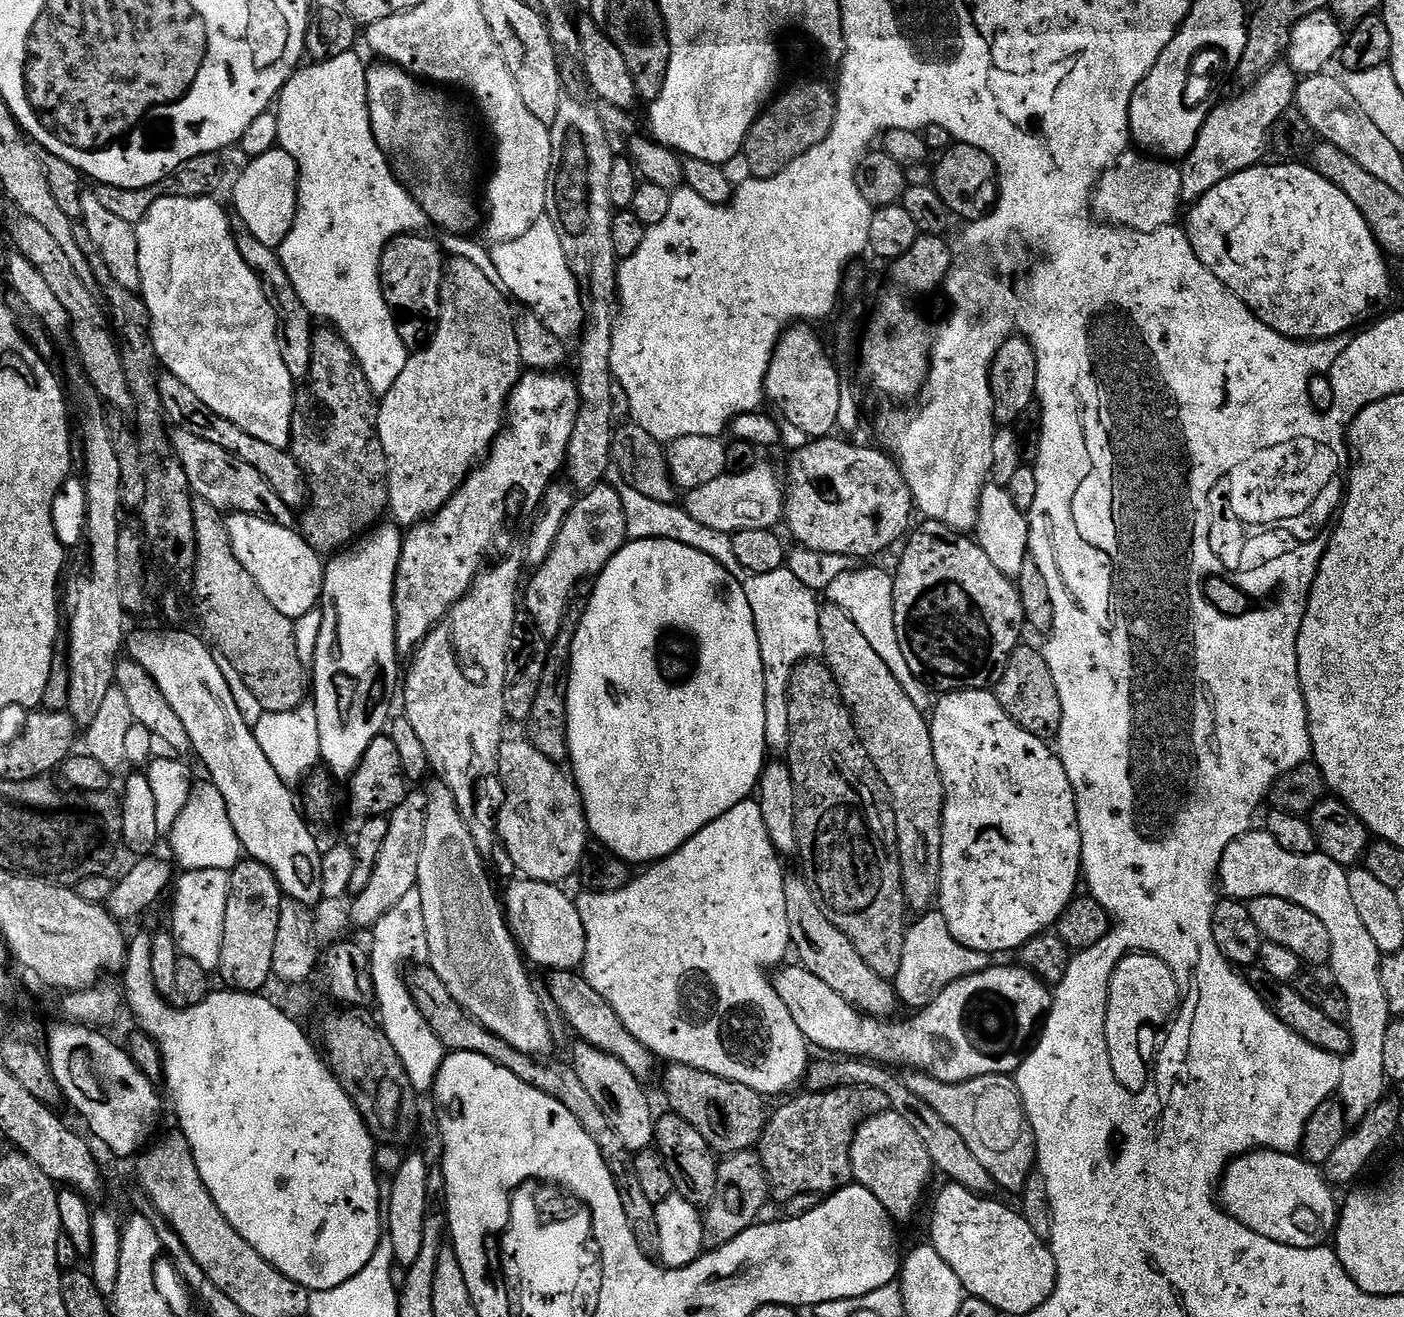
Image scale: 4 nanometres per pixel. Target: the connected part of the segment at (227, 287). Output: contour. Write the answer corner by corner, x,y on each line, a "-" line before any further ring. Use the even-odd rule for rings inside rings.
163,196
136,225
138,238
139,291
152,319
152,341
156,359
174,373
215,416
242,426
270,446
288,448
292,442
292,416
298,410
290,370
282,362
276,337
276,312
268,301
263,280
242,258
233,221
228,221
222,205
212,196
182,198

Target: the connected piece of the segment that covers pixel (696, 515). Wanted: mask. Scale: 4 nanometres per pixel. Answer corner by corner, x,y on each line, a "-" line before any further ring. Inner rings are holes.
756,464
745,472
731,472
687,493
686,507
690,518
694,518
694,522
702,522
702,526
710,526
710,530
729,534
742,530
775,529
776,523
779,525
784,518
786,492
781,477
779,480
768,464

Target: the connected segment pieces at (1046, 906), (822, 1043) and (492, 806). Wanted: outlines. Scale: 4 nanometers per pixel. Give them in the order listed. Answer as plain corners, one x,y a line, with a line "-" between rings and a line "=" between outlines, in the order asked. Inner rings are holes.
967,688
964,692
945,692
935,701
934,707
931,709
930,723
932,725
932,741
934,742
934,762
938,762
938,770
942,774
942,782
944,783
944,829
942,830
942,866
940,867
938,911
946,918
946,926
950,926
950,934
954,934
954,938
958,938
958,942
962,942
962,946
970,946
970,950
978,950
979,952
989,954
1012,951
1012,953
1015,953
1017,950
1023,948
1026,942
1030,942
1035,936
1047,933
1055,925
1060,915
1068,909
1068,905
1072,903
1074,897
1077,895
1078,889
1076,889
1076,883
1079,885
1082,880
1082,869
1080,867
1080,863
1082,862
1082,834
1078,826
1076,799
1070,786
1070,780
1066,778
1066,770
1062,766
1059,755
1045,741
1034,738
1034,734
1022,730
1022,726
1018,726
1018,722
1014,722
1010,718
1010,714
1006,714
1006,710
1002,710
995,691
982,688
=
784,966
775,973
774,983
776,993
782,1002
786,1002
786,1010
790,1010
790,1018
798,1030
802,1030
809,1045
821,1048
824,1052
841,1052
844,1058
859,1058
871,1060
885,1066
910,1064
911,1069
925,1072
928,1076
938,1078
947,1084
961,1084
979,1076
998,1074
1007,1076
1015,1074
1020,1069
1030,1045
1038,1032
1038,1025
1047,1017
1052,1006
1053,989
1032,969
1023,966
1016,968
996,968
990,966
978,974
970,974
942,990
928,1005
919,1009
909,1024
900,1026
888,1018
865,1016
854,1006
850,1006
822,978
814,978
810,970
802,966
788,968
=
523,555
508,556
501,564
496,564
492,569
481,571
476,580
472,583
472,589
463,596
450,609
448,615
440,621
439,624
433,628
427,638
416,649
414,655
411,657
410,663
407,665
406,675
402,680
402,696
404,692
404,712
402,712
403,719
410,722
410,726
414,726
415,732
418,734
418,739
422,741
422,746
426,750
426,758
430,765
431,771
436,772
441,776
443,787
450,790
450,794
454,794
454,802
458,808
458,814
462,814
462,818
466,822
468,829
472,831
474,842
478,846
481,854
489,854
495,848
498,848
498,825
500,823
500,807
504,805
504,783
500,781
500,745
506,739
504,733
504,724
506,725
506,717
504,715
504,683
506,682
506,654
508,647
512,641
512,631
514,630
514,622
518,615
518,597
522,592
522,580
520,584
520,575
526,569
526,560

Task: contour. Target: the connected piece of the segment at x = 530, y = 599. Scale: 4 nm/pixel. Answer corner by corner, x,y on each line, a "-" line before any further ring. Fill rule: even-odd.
606,482
591,488
579,497
576,505
567,509
560,522
556,544
550,550
546,562
535,569
532,581
527,581
522,604
526,614
534,618
538,630
550,642
556,642
560,636
560,627
568,616
568,603
576,592
580,580
595,578
608,565
610,558
618,549
628,543
630,537
626,530
626,510
622,510
622,498
616,488

